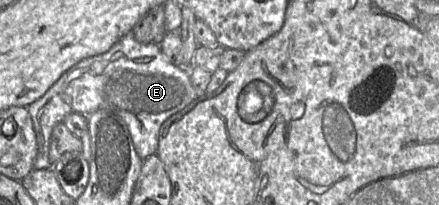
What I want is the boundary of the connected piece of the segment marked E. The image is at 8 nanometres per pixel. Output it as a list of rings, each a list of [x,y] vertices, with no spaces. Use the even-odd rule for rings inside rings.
[[[130,32],[125,34],[105,53],[85,58],[65,71],[60,78],[39,99],[27,106],[36,134],[37,155],[34,169],[52,168],[49,162],[49,144],[54,126],[63,122],[71,113],[85,116],[106,109],[119,115],[127,124],[133,144],[144,161],[150,155],[156,154],[159,146],[160,129],[163,123],[173,114],[181,111],[198,97],[189,74],[189,69],[174,66],[166,58],[156,43],[139,43]]]

